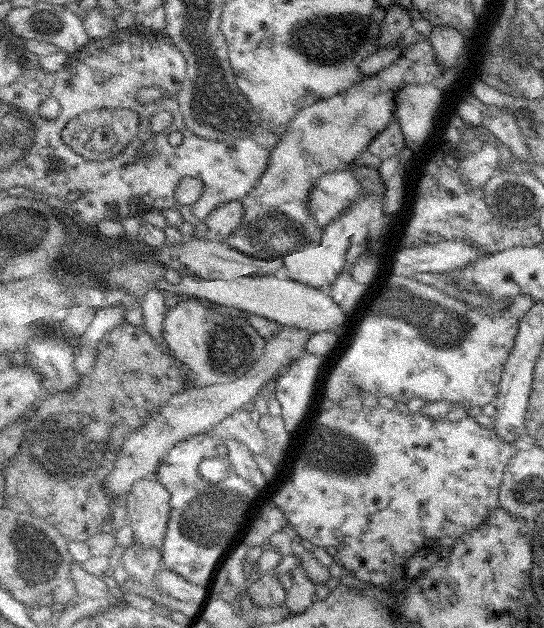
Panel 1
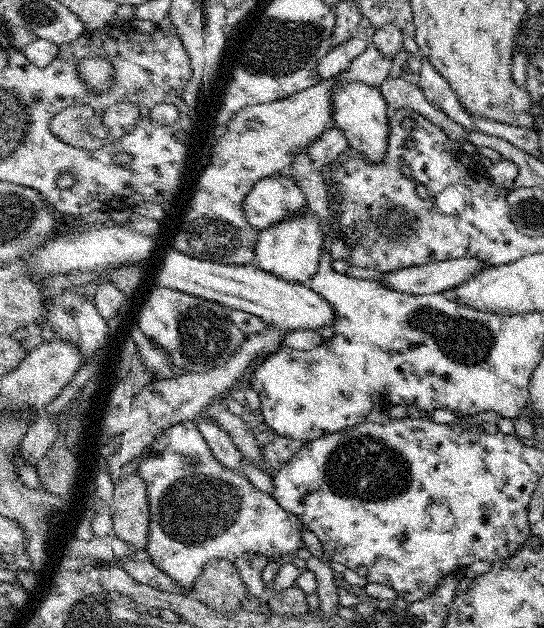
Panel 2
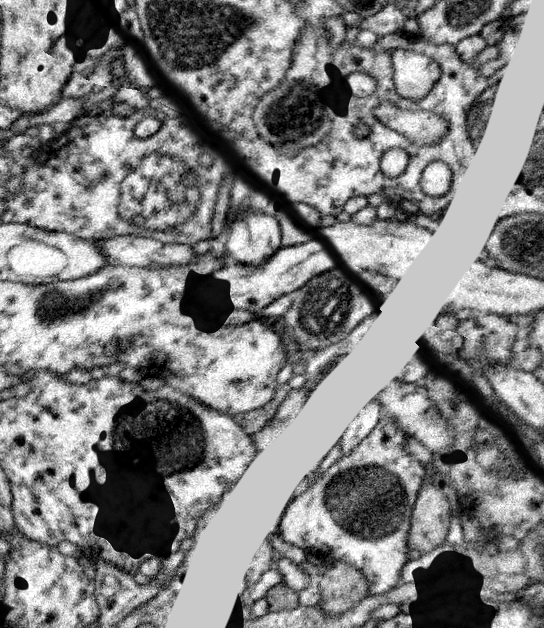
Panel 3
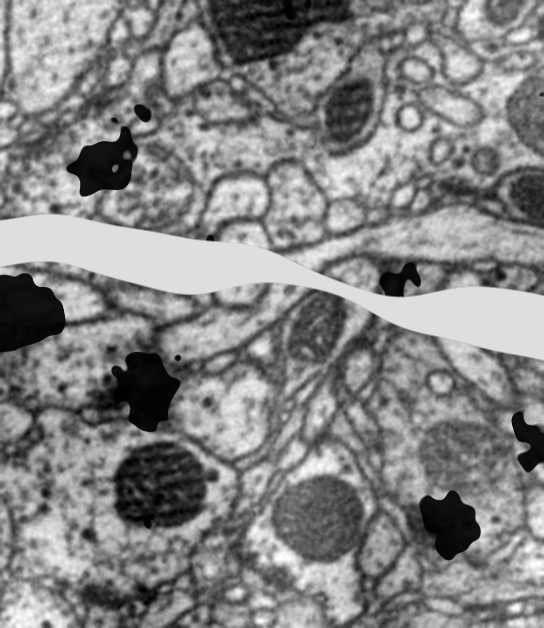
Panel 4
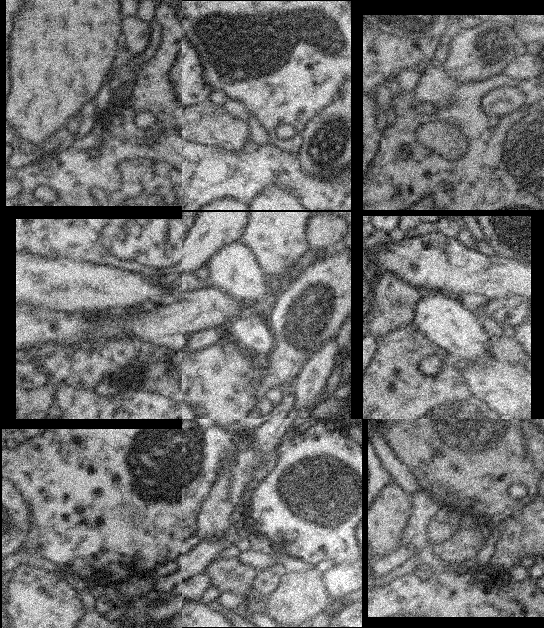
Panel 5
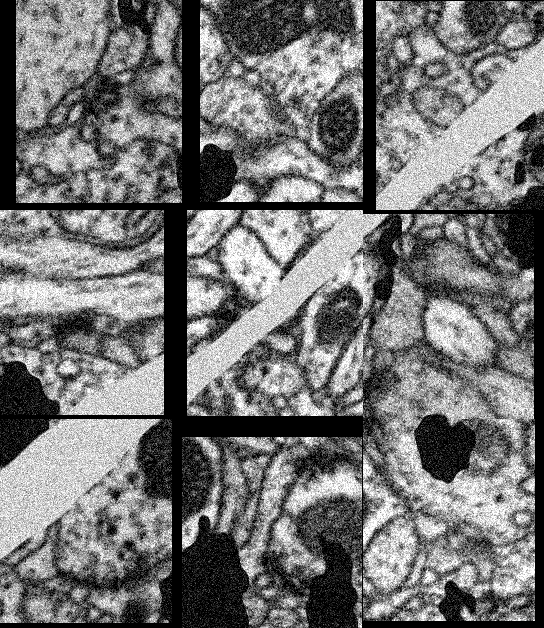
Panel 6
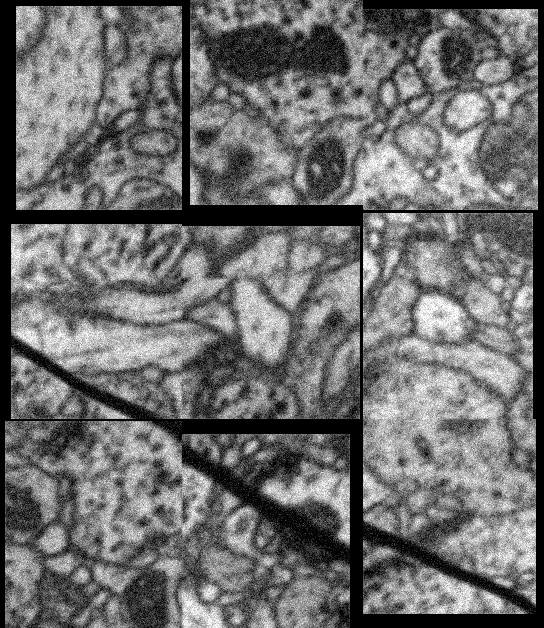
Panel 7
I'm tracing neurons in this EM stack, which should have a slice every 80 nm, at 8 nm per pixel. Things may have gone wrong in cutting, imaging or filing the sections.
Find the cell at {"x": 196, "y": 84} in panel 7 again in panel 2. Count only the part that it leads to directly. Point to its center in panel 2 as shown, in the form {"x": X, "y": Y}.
{"x": 360, "y": 110}

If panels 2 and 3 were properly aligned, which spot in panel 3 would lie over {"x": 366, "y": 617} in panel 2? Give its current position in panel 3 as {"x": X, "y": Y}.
{"x": 166, "y": 592}

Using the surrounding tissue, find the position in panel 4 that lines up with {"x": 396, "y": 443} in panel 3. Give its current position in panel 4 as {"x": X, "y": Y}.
{"x": 348, "y": 454}

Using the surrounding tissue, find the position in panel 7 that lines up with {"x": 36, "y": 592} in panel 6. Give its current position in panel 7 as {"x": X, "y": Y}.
{"x": 45, "y": 568}

